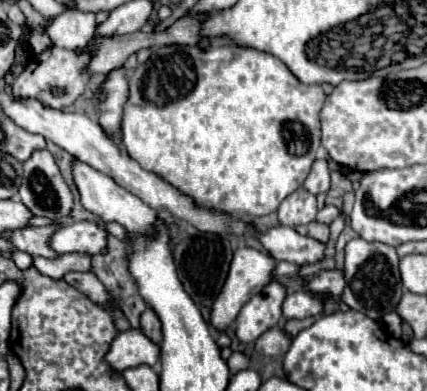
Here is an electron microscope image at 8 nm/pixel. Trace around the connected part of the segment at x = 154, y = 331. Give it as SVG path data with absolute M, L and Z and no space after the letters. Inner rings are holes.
M146 308L142 318L140 318L140 328L142 328L142 334L146 338L150 338L154 344L160 344L162 342L162 330L160 330L160 322L158 322L158 316L154 314L154 310Z

